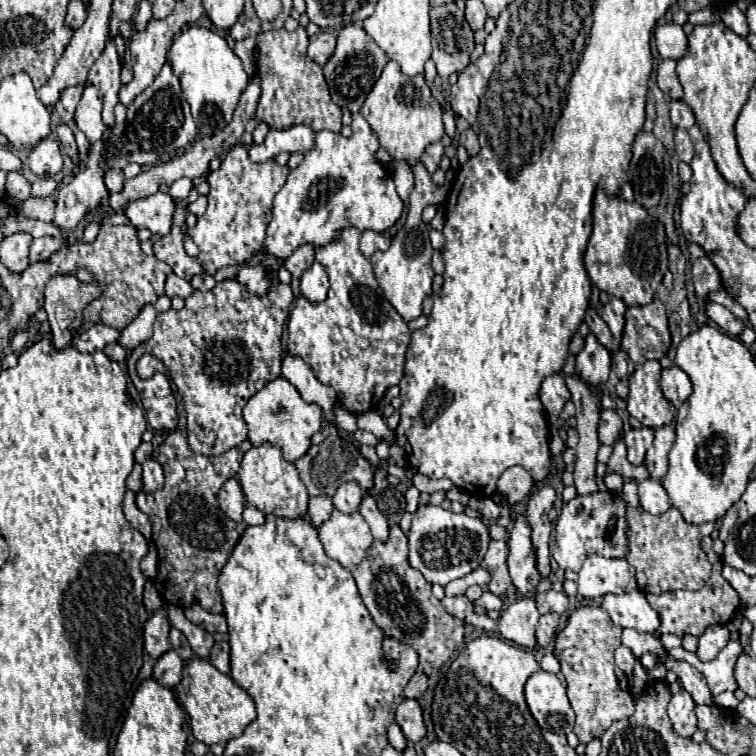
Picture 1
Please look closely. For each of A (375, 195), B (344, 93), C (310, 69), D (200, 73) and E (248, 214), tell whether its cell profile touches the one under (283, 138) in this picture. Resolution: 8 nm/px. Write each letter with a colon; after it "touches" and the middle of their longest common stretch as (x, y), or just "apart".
A: touches (315, 144)
B: apart
C: touches (294, 125)
D: apart
E: touches (255, 161)

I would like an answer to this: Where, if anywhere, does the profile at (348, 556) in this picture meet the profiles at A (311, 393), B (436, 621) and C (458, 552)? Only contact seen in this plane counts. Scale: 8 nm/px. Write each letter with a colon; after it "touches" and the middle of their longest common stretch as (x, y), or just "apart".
A: apart
B: touches (365, 557)
C: apart

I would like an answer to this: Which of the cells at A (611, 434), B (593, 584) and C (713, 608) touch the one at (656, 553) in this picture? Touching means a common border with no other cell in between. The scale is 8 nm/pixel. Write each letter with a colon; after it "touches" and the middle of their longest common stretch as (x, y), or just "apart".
A: apart
B: touches (633, 571)
C: touches (690, 590)

